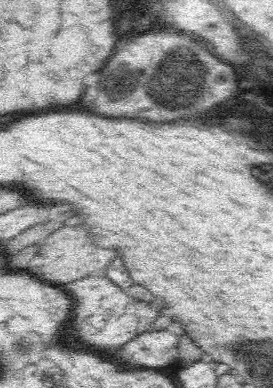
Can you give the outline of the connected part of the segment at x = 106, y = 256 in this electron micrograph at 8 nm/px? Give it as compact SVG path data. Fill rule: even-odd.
M65 227L65 229L51 233L49 237L45 237L43 261L41 261L41 267L37 267L35 279L49 283L49 285L65 285L65 283L77 281L81 277L103 276L105 268L113 258L115 258L113 251L103 251L103 249L91 247L87 243L87 239L83 239L83 231L75 231L75 227ZM51 269L55 269L55 271L51 271ZM77 269L81 269L81 271L77 271Z

